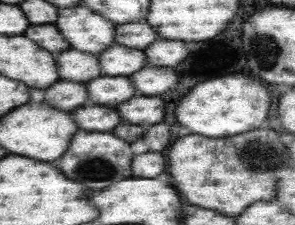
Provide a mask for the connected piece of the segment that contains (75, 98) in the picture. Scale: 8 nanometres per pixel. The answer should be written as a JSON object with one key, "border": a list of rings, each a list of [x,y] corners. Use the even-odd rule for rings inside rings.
{"border":[[[62,79],[62,82],[58,81],[46,89],[44,100],[66,112],[76,110],[88,102],[86,84]]]}

